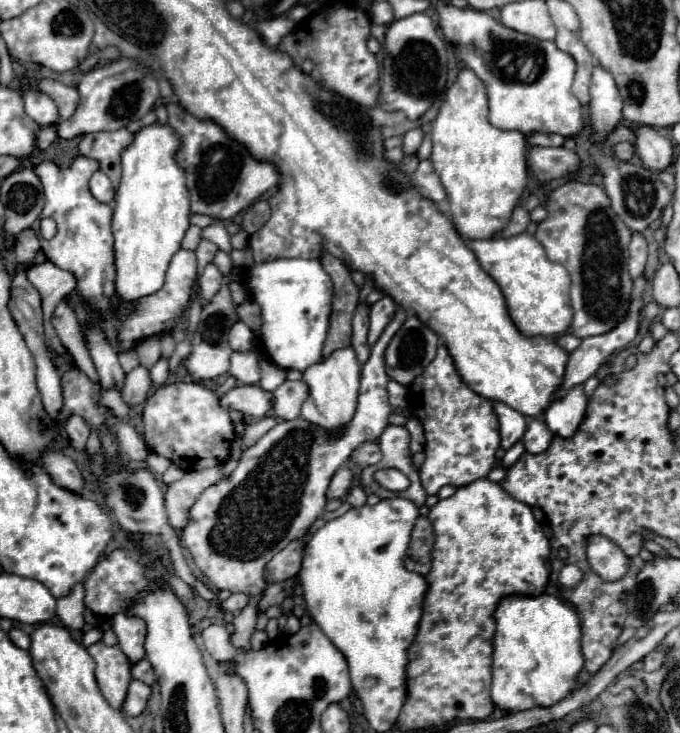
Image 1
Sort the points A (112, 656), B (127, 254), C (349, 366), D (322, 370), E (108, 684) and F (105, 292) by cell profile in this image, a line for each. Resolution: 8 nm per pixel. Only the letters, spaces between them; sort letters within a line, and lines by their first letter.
A E
B
C D
F

